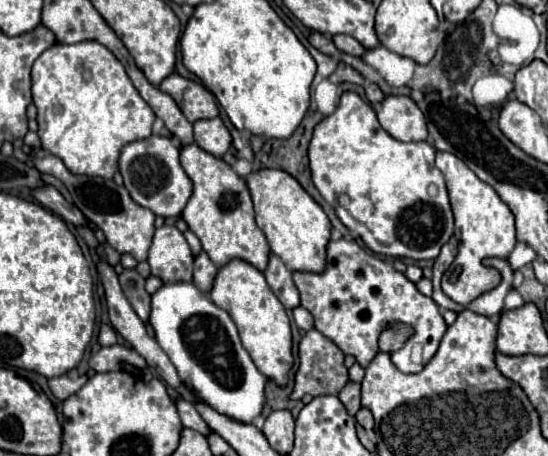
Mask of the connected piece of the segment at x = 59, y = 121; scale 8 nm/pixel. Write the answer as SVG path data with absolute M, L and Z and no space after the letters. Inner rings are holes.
M83 41L73 45L55 43L37 57L31 69L32 99L37 107L37 121L43 149L61 157L71 173L83 173L89 177L113 177L117 171L117 159L123 145L139 141L151 135L155 115L151 107L139 97L137 89L125 73L121 61L97 41Z

